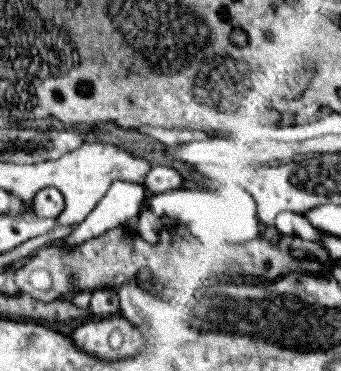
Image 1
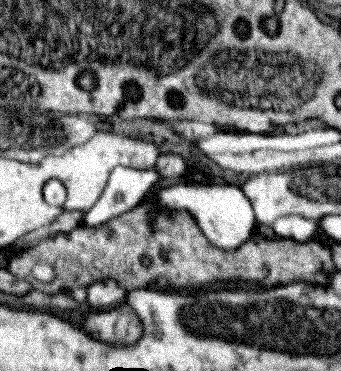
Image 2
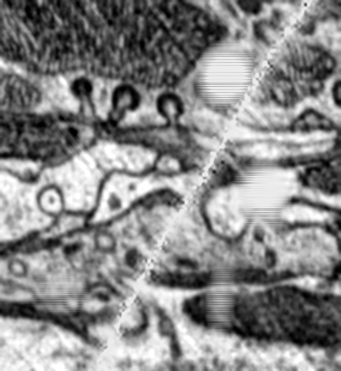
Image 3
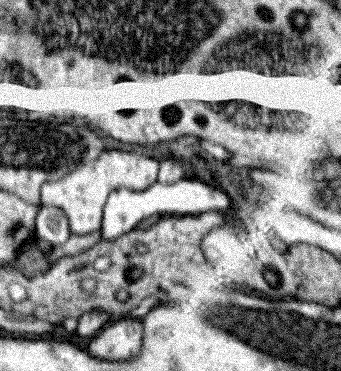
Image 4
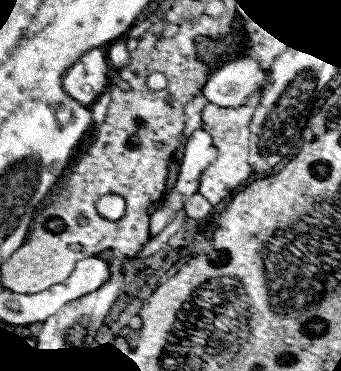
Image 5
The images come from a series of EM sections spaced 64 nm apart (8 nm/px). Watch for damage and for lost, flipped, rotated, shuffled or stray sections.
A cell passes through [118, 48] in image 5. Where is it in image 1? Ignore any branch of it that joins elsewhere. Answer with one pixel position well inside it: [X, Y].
[104, 303]

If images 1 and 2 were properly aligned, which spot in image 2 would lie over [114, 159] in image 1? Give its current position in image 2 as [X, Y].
[117, 151]

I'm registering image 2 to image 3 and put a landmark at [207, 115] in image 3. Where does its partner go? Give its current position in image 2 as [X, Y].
[210, 107]

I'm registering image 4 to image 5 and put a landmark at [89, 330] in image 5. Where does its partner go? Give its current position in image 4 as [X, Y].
[340, 188]

